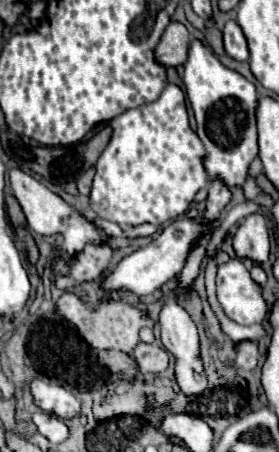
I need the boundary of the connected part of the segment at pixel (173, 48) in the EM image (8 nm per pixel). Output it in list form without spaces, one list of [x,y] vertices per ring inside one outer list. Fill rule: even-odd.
[[[170,22],[164,30],[160,44],[156,46],[156,60],[166,66],[180,66],[186,62],[190,46],[190,34],[184,24]]]

